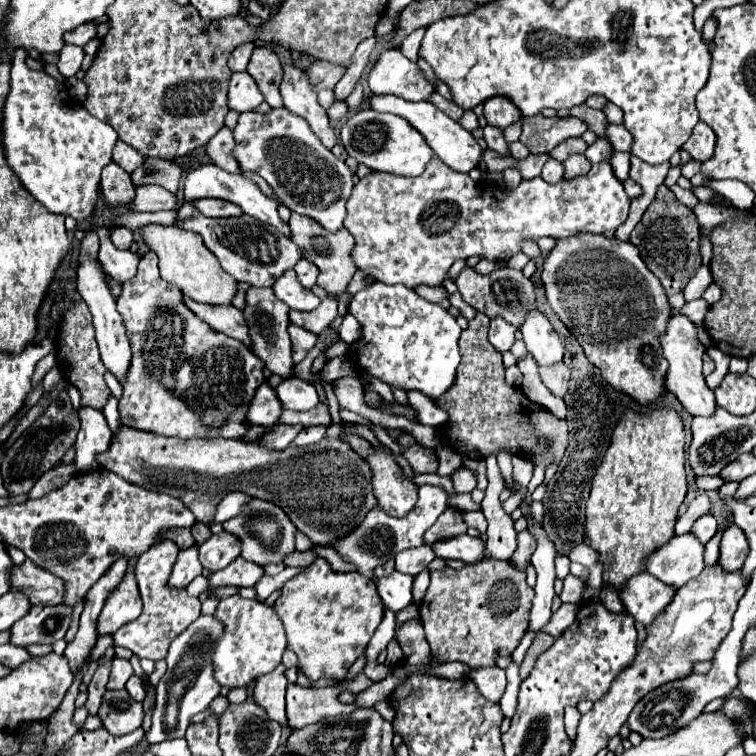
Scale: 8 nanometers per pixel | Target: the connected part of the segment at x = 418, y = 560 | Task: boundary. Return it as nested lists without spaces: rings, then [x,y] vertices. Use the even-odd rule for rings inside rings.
[[[421,545],[421,547],[415,547],[415,549],[401,551],[395,557],[395,569],[401,571],[401,573],[407,573],[407,575],[417,575],[419,571],[427,569],[427,565],[433,559],[435,559],[435,553],[431,553],[431,547]]]

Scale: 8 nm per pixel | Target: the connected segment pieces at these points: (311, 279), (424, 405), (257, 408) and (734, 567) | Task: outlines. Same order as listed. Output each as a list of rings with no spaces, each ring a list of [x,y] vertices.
[[[299,259],[299,263],[295,265],[295,273],[297,273],[297,279],[299,283],[305,287],[305,289],[311,289],[315,285],[315,279],[319,275],[319,269],[307,261],[307,259]]]
[[[407,391],[407,399],[409,399],[411,407],[417,409],[419,421],[423,425],[441,427],[447,421],[447,413],[443,409],[439,409],[437,405],[433,405],[433,401],[429,397],[425,397],[421,391]]]
[[[265,381],[263,385],[259,385],[255,393],[255,399],[247,413],[247,421],[251,421],[253,425],[271,427],[279,421],[281,413],[283,413],[283,403],[279,401],[277,391]]]
[[[731,525],[721,535],[719,565],[723,567],[723,571],[739,571],[745,557],[747,557],[747,539],[743,539],[743,531]]]

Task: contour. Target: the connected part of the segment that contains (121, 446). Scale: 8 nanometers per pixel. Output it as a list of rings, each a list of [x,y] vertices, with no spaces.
[[[121,425],[113,435],[109,449],[97,455],[97,463],[103,469],[127,479],[129,483],[179,497],[195,513],[195,519],[205,525],[213,523],[215,509],[225,493],[245,491],[257,499],[271,501],[281,507],[293,525],[303,531],[315,545],[329,545],[331,539],[339,539],[339,535],[345,535],[351,527],[355,527],[355,523],[359,523],[359,519],[363,519],[369,507],[377,505],[375,497],[371,495],[371,471],[367,463],[341,439],[321,439],[319,443],[307,447],[289,445],[283,451],[271,451],[259,447],[257,443],[245,443],[237,439],[215,437],[181,441],[175,437],[163,437]]]

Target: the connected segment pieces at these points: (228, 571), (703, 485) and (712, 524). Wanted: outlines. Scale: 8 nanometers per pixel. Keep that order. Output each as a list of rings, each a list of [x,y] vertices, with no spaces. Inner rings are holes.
[[[243,557],[235,559],[229,567],[225,567],[223,571],[215,571],[211,573],[209,580],[209,589],[202,593],[198,598],[203,603],[208,597],[212,589],[223,586],[223,581],[235,581],[233,585],[237,587],[255,587],[255,583],[263,577],[263,567],[251,561],[245,561]]]
[[[695,475],[695,483],[697,483],[699,489],[711,491],[711,489],[719,489],[719,487],[723,485],[723,479],[719,479],[719,477],[705,477],[705,475],[697,477],[697,475]]]
[[[705,515],[705,517],[697,519],[689,533],[691,533],[691,535],[695,535],[695,537],[699,539],[699,543],[701,543],[701,545],[707,545],[707,541],[717,533],[717,521],[715,521],[715,517]]]

